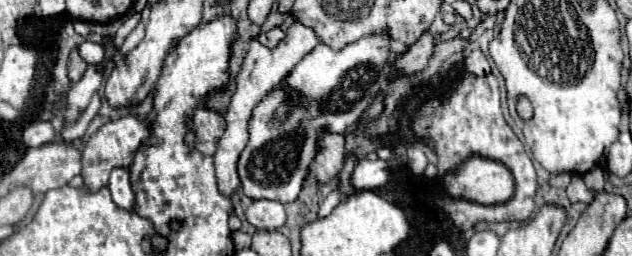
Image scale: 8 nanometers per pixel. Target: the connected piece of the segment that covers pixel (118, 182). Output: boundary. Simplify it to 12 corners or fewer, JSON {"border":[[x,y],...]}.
{"border":[[115,168],[109,178],[113,202],[121,210],[135,210],[129,172]]}

